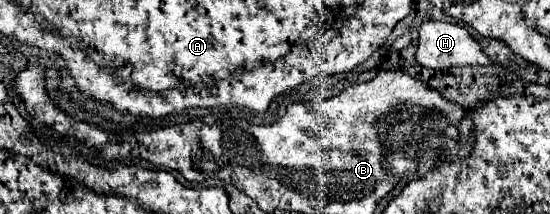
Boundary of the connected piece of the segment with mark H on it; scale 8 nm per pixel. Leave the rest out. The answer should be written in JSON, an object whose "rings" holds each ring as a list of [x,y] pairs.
{"rings":[[[425,21],[419,29],[419,45],[415,59],[419,65],[429,69],[449,69],[449,67],[471,67],[471,65],[495,65],[493,59],[489,59],[481,45],[469,35],[465,27],[459,27],[457,23],[445,23],[445,21]]]}

